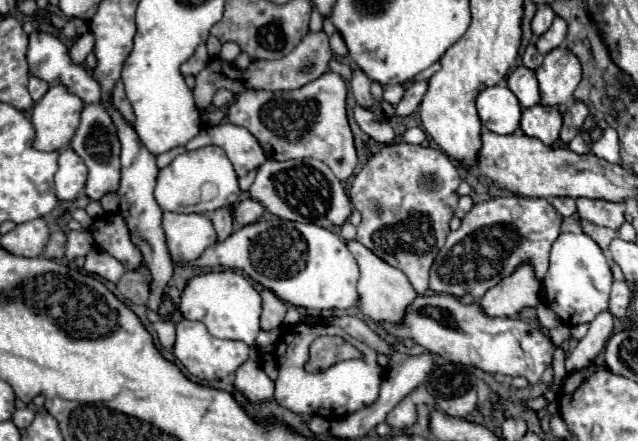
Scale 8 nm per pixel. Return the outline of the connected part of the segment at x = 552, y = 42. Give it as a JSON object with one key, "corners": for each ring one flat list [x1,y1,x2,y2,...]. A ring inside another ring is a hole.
{"corners":[[557,16,555,22,553,22,553,26,551,26,545,34,541,34,541,36,537,38,535,46,537,46,537,50,539,50,541,54,547,54,547,52,551,52,553,48,557,48,559,44,563,44,565,34,567,34,567,22]]}

